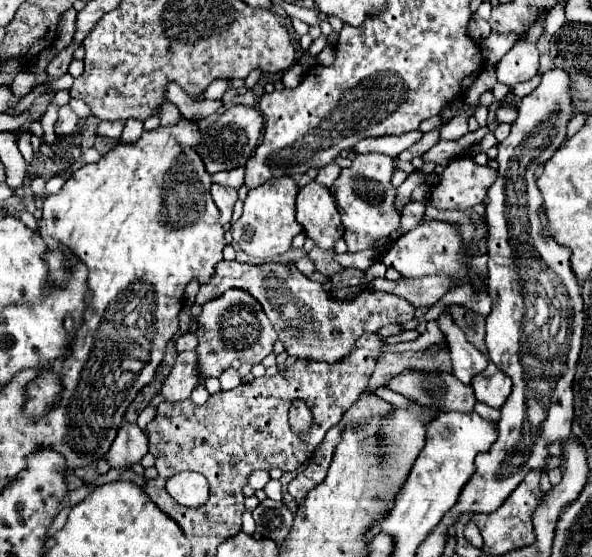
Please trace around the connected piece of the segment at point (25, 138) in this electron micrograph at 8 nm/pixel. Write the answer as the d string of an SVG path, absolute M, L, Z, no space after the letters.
M21 133L18 139L18 148L21 152L21 155L25 157L25 161L27 163L33 163L33 159L35 159L35 155L33 155L33 149L31 149L31 134L29 133Z

